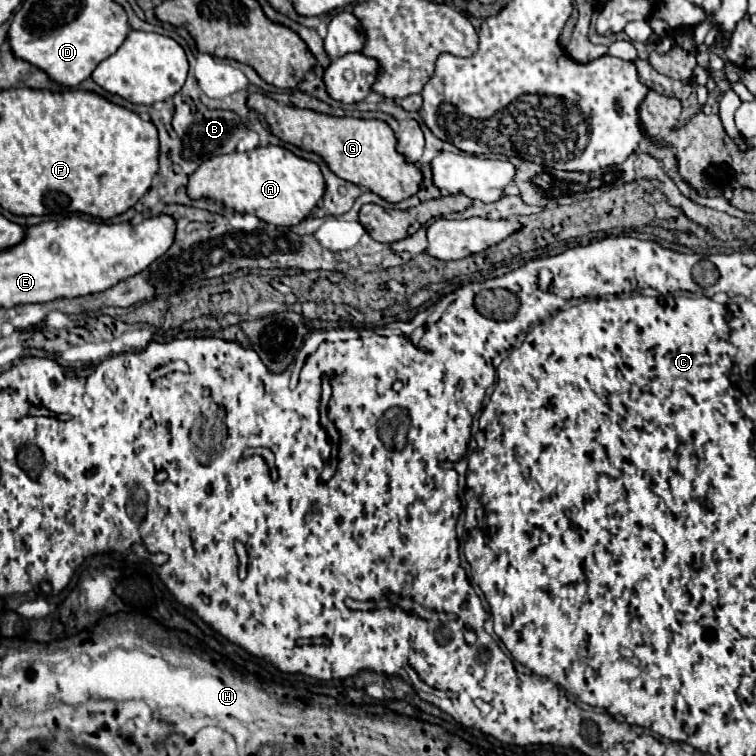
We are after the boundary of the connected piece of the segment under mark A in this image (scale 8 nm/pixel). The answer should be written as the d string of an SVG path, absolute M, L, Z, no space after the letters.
M281 145L255 147L245 153L227 153L211 157L189 175L187 193L191 199L213 199L239 211L251 213L261 221L281 227L301 223L325 195L325 179L319 165L311 159L297 157Z

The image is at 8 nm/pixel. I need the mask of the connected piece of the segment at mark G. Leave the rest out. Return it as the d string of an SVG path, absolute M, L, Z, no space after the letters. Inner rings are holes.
M251 93L247 105L257 113L265 115L269 129L281 141L293 143L305 151L319 153L337 177L351 181L359 187L367 187L369 191L377 193L389 203L399 203L403 199L409 199L417 195L417 191L423 187L423 171L419 169L419 165L409 163L397 151L395 133L385 121L325 115L311 109L281 105L275 99L261 93Z

